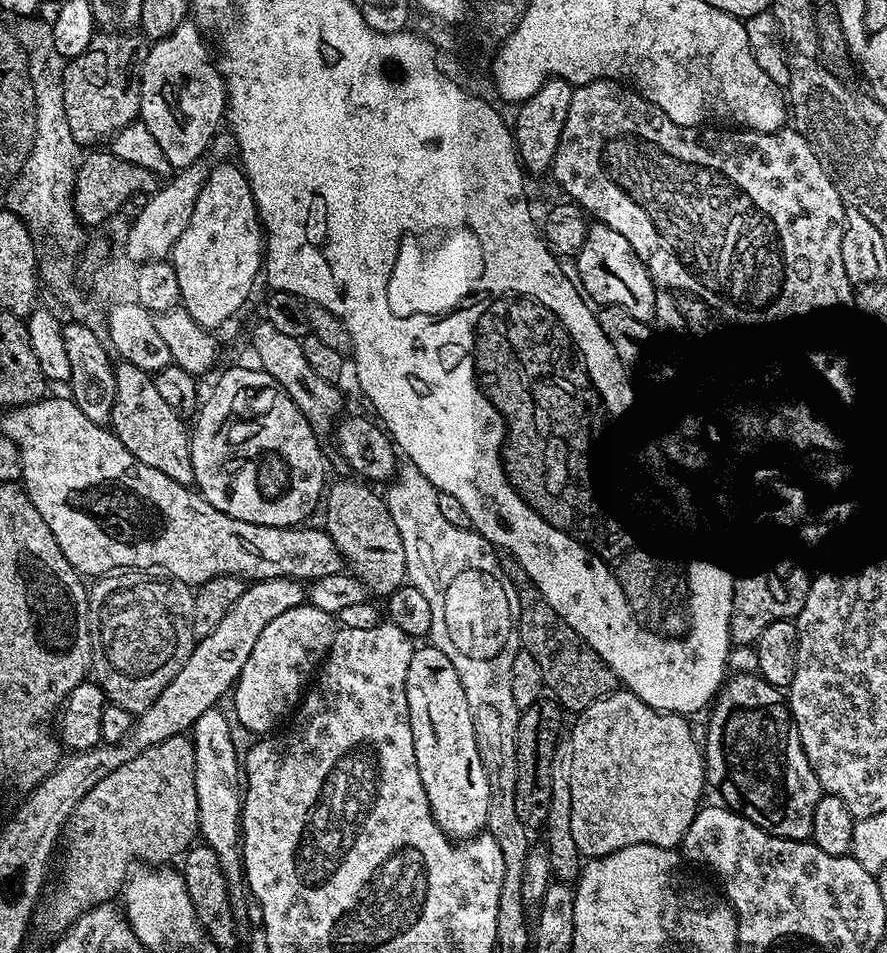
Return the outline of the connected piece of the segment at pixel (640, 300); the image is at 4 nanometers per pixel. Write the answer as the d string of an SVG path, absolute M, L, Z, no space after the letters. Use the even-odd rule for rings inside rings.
M599 222L593 223L586 234L586 242L582 242L582 250L574 259L577 266L575 279L579 287L600 306L622 306L634 314L634 318L653 319L658 289L652 282L648 267L640 261L630 242L618 234L618 230Z

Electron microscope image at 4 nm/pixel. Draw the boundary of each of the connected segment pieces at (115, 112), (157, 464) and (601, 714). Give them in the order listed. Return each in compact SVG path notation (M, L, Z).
M100 30L85 52L65 63L60 89L66 106L66 122L70 122L70 134L74 134L81 146L99 145L96 144L99 140L107 141L115 132L122 130L122 126L139 117L140 69L145 51L143 35L128 30Z
M123 362L117 363L114 371L116 373L116 393L114 394L114 406L112 407L112 419L110 421L111 431L116 433L117 438L122 442L122 446L126 446L126 450L130 450L130 454L134 454L134 458L138 458L138 462L146 462L146 466L150 466L154 470L162 470L162 474L166 474L166 478L170 478L174 482L185 486L191 485L194 480L192 474L192 446L189 429L187 427L184 429L185 421L174 410L170 410L170 405L158 395L158 386L155 379L149 373L138 370L138 366Z
M616 690L594 702L575 717L576 725L572 728L572 757L570 758L570 834L574 834L574 842L578 842L581 857L599 858L614 850L622 850L635 844L649 844L659 848L675 849L683 845L686 830L690 830L690 822L694 822L696 813L702 807L700 799L706 789L706 757L702 744L696 741L689 721L675 712L659 712L656 708L646 706L635 694L627 690Z

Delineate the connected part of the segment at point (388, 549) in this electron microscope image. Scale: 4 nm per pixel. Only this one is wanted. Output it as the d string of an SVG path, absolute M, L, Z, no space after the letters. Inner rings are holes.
M360 478L329 483L322 500L322 527L344 557L345 565L359 578L373 597L387 598L405 583L406 550L398 538L398 526L390 518L385 497L375 492L371 483Z

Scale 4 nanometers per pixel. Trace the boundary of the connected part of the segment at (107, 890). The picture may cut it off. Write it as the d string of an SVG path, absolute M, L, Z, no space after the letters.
M187 735L166 738L166 742L150 746L150 750L142 750L138 758L130 758L126 766L118 766L114 774L106 774L106 778L95 784L86 798L78 802L67 820L66 835L62 840L64 865L60 868L60 885L53 890L44 909L43 906L39 909L38 920L40 918L48 932L67 932L82 913L97 904L115 901L137 862L156 866L171 861L168 860L171 856L179 857L197 839L199 830L198 794L194 791L194 746Z

